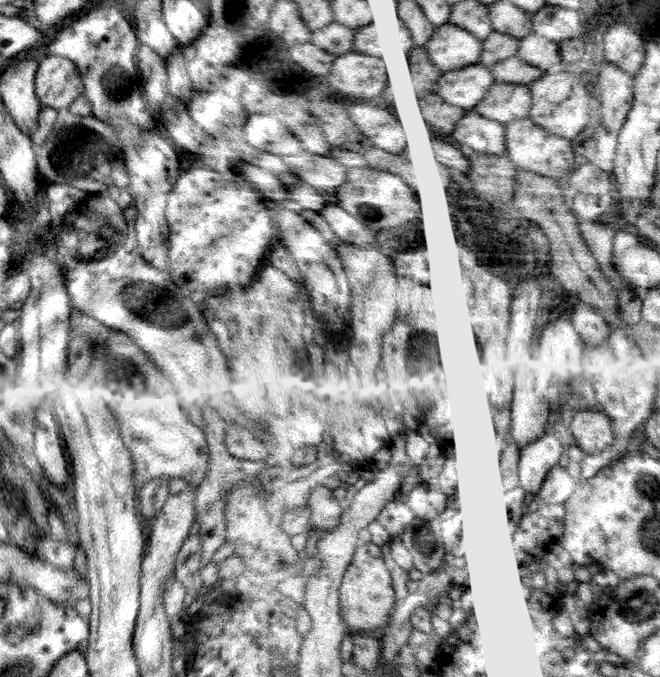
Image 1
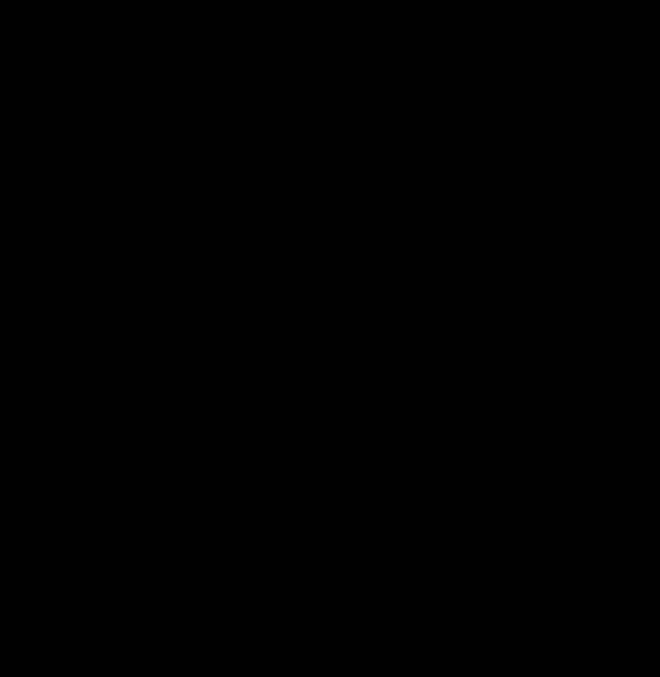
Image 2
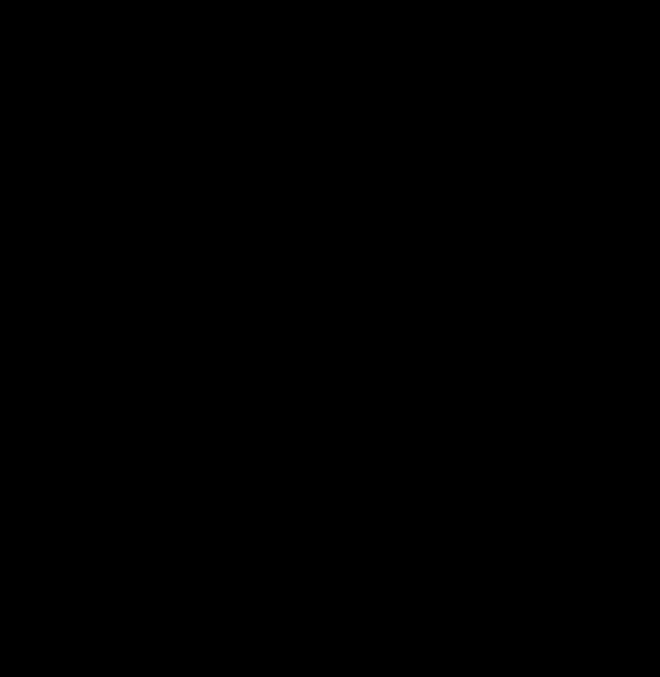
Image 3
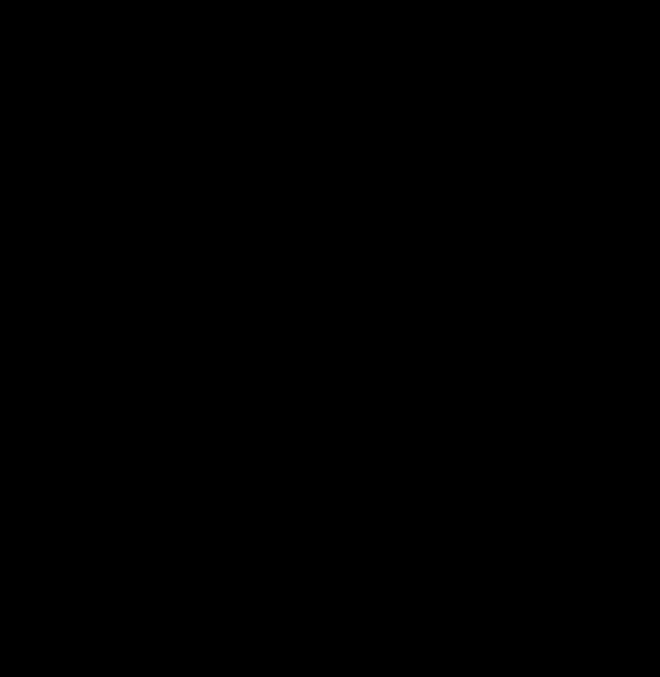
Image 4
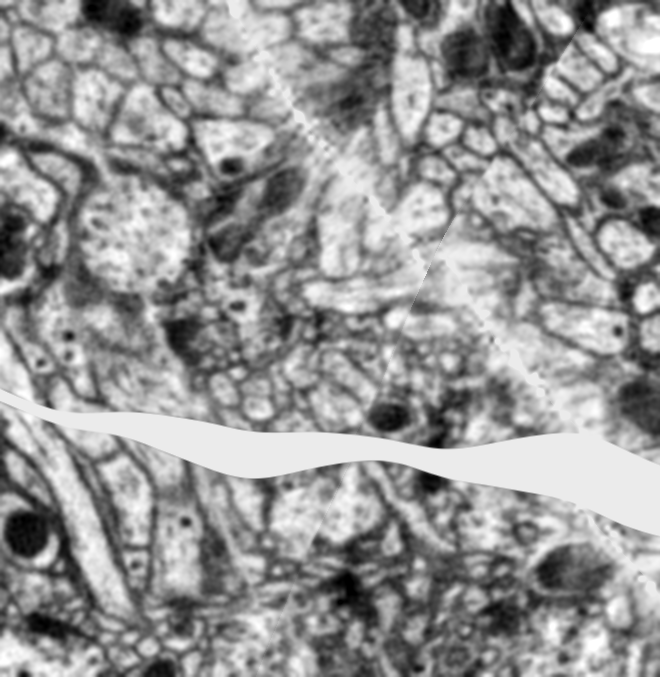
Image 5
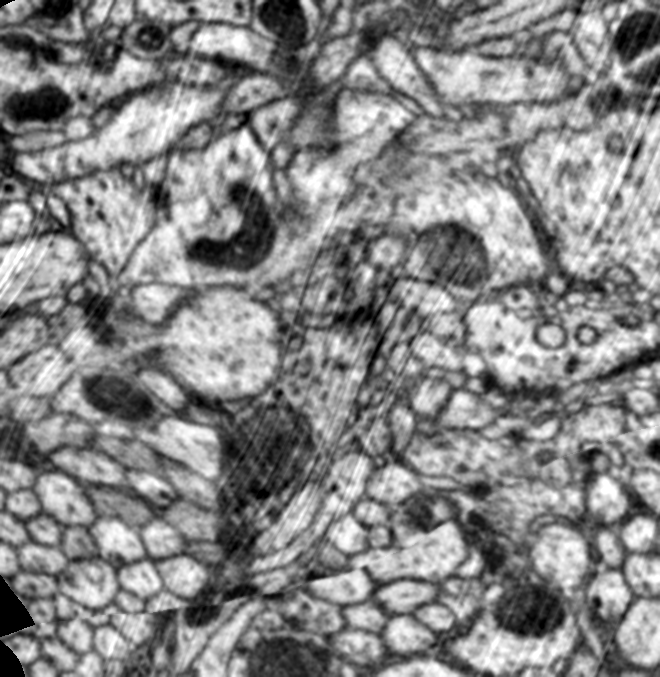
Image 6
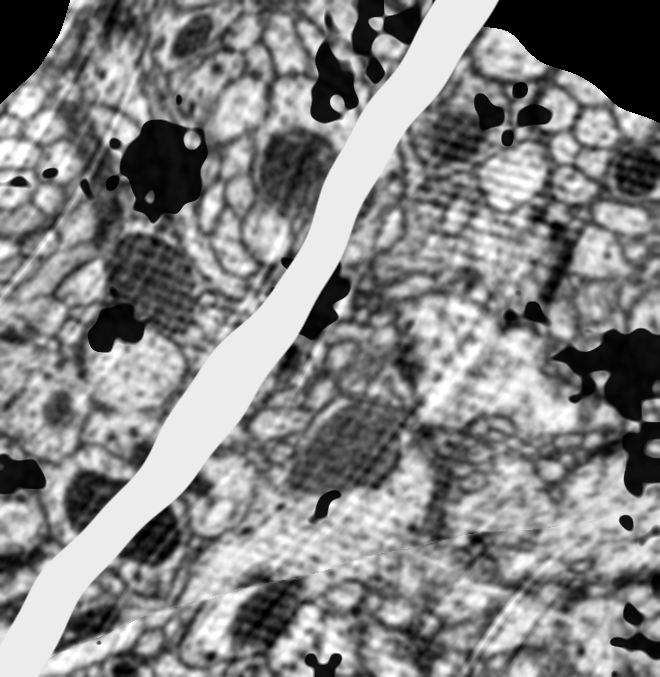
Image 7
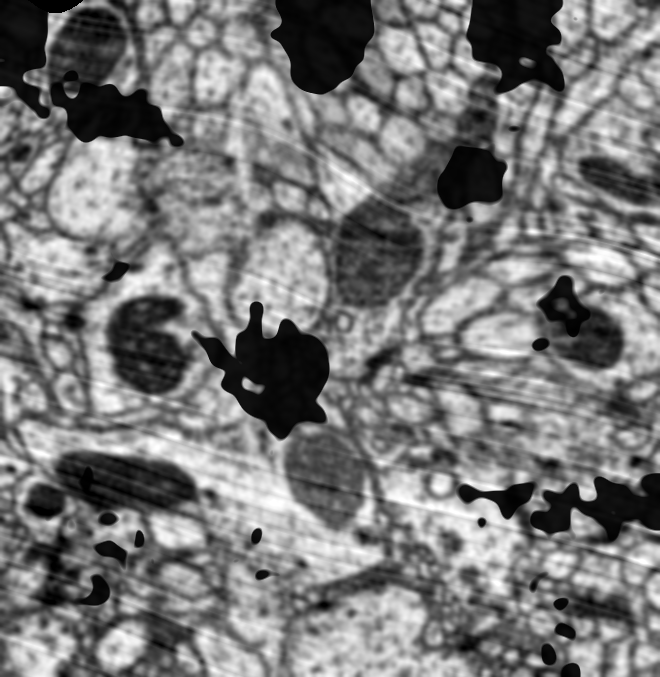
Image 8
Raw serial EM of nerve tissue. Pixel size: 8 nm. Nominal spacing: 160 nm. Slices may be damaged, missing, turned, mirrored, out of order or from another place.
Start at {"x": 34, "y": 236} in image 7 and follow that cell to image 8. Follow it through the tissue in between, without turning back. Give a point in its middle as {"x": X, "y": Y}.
{"x": 364, "y": 112}

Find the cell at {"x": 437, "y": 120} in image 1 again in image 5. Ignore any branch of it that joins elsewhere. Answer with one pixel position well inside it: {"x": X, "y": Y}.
{"x": 222, "y": 31}

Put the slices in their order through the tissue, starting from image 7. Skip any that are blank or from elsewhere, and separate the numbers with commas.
7, 8, 6, 5, 1

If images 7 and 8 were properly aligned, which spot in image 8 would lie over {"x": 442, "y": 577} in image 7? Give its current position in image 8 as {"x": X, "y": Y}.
{"x": 261, "y": 613}

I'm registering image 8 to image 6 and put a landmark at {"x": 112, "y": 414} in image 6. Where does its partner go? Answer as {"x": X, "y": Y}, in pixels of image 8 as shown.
{"x": 301, "y": 132}

